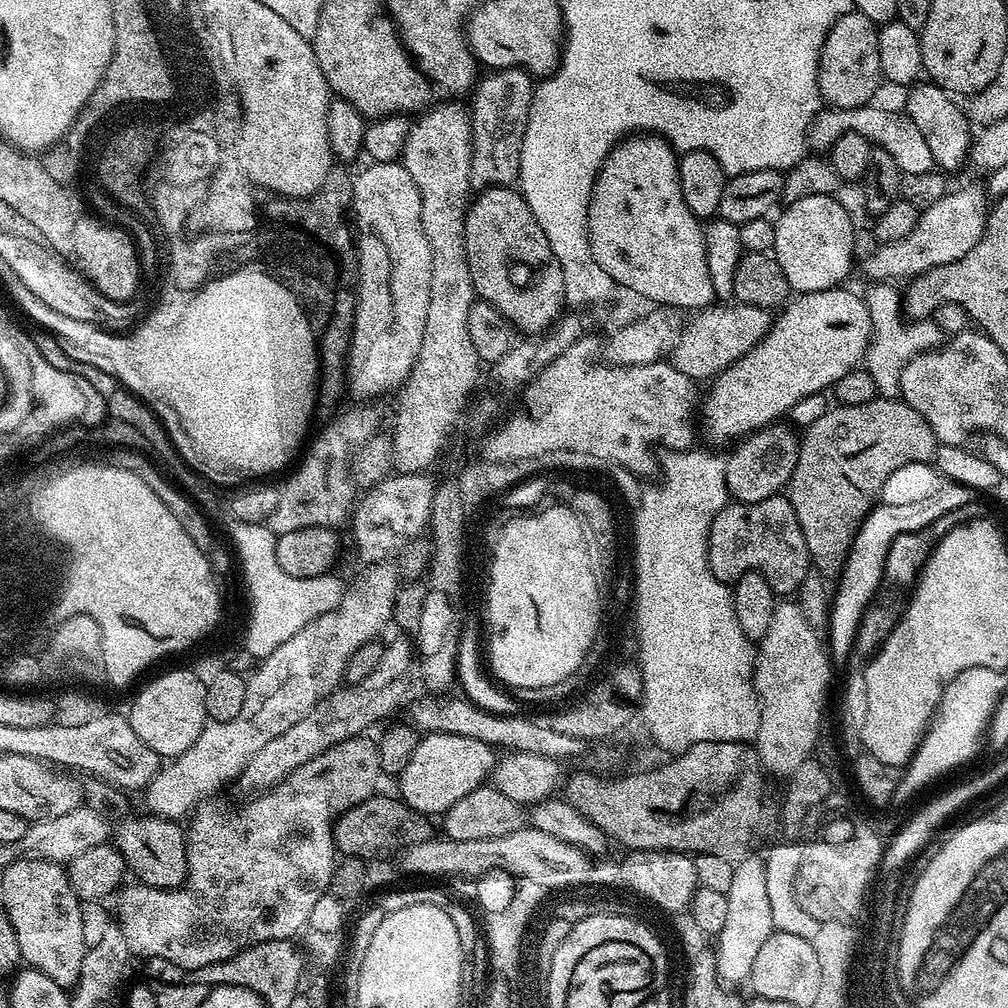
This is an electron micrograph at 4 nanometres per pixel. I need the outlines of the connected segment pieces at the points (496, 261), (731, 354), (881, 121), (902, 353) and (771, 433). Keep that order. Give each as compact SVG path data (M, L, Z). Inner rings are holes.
M515 187L483 189L468 205L464 237L477 297L501 312L517 333L547 332L560 319L566 308L562 266L558 266L542 226Z
M716 302L699 309L693 316L696 317L685 323L679 342L671 350L670 363L682 370L686 378L697 382L711 381L719 372L725 372L730 365L738 362L738 358L758 346L760 339L772 327L774 319L769 309L739 302Z
M877 106L862 108L828 108L821 110L812 122L810 129L810 144L817 153L827 153L828 149L838 142L844 132L862 134L862 138L872 141L873 145L885 148L888 153L894 154L894 162L904 174L922 174L933 171L934 165L930 146L926 146L926 138L918 131L918 126L903 111L887 112Z
M876 282L871 287L864 296L872 323L872 340L868 344L866 371L881 397L896 398L900 395L900 375L906 362L910 362L910 358L918 354L929 352L931 348L940 347L942 333L931 319L906 322L902 315L902 292L899 287L888 282Z
M773 422L743 437L733 448L736 449L726 456L729 497L737 504L753 504L781 495L787 489L788 479L794 474L794 466L798 462L800 436L794 429L787 428L784 422Z

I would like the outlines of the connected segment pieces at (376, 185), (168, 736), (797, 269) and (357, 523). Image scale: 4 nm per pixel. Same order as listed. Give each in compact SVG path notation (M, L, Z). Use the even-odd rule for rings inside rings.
M393 162L390 164L367 165L360 173L355 173L352 181L351 211L354 213L354 232L356 242L356 254L360 261L360 278L356 289L356 318L352 331L352 350L348 354L349 370L346 392L349 397L353 396L356 402L372 402L375 396L384 396L387 392L395 393L403 385L404 381L412 373L414 362L418 358L418 350L422 346L422 330L426 326L426 309L430 307L430 242L426 242L426 234L422 230L422 202L418 194L418 186L414 178L405 170L403 163Z
M176 668L173 672L164 672L161 676L156 676L136 697L132 700L132 709L126 712L130 726L150 750L154 750L161 758L175 758L184 751L190 750L202 734L204 725L209 722L206 714L206 690L205 681L199 680L192 672L187 672L184 668Z
M811 196L798 198L798 202L787 205L780 217L775 217L774 246L771 253L778 266L782 266L782 274L786 274L786 282L793 293L821 292L841 287L852 268L856 250L857 229L852 228L852 216L839 204L836 196Z
M389 474L371 485L368 492L359 497L350 516L352 540L356 543L356 556L371 566L387 561L403 544L408 544L420 531L429 527L431 502L437 481L428 474Z

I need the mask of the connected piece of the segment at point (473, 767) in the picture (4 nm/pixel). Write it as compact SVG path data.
M445 732L421 735L414 754L410 754L410 762L406 762L399 774L399 799L415 812L422 812L429 818L439 817L450 810L458 798L466 798L470 790L481 787L496 767L497 759L497 749L489 748L486 742L478 742L474 738L462 738L458 734Z

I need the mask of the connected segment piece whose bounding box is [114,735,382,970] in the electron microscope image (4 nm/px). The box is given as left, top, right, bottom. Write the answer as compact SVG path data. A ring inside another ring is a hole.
M363 735L350 738L346 742L338 742L330 746L322 754L318 754L310 762L306 762L298 770L291 772L288 777L280 784L275 784L266 792L261 792L245 806L241 812L227 812L224 808L211 808L211 803L200 804L195 811L191 813L190 821L192 825L186 828L186 862L188 863L188 877L179 888L151 888L139 882L128 882L119 889L115 897L116 908L114 907L114 916L118 921L118 926L122 930L122 938L126 938L126 946L133 957L147 958L166 958L174 962L174 966L182 966L186 970L195 970L200 967L210 966L211 963L222 962L230 959L231 956L246 950L248 947L254 947L258 943L270 942L272 939L292 940L300 931L308 928L308 919L310 913L314 911L314 906L318 903L318 898L322 898L329 891L331 886L332 872L335 871L338 863L338 853L336 844L332 841L332 826L337 818L354 806L369 800L371 796L377 795L382 779L380 771L380 759L378 750L373 741L364 740Z

